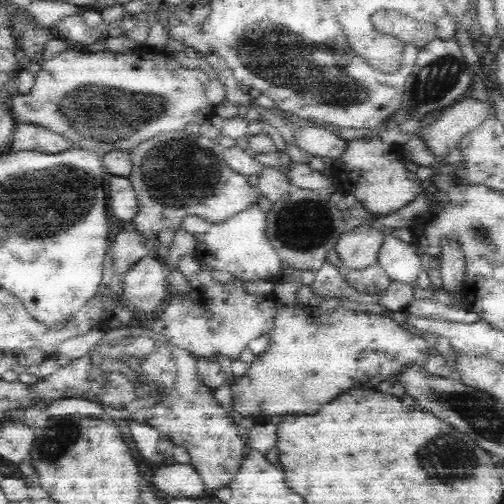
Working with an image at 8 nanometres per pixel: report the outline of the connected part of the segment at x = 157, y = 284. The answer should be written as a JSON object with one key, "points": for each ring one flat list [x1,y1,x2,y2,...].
{"points":[[154,254,139,260,121,280,126,296,124,305,138,316,151,317,166,302,168,270]]}

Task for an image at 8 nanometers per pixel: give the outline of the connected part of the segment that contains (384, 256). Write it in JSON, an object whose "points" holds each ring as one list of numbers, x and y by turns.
{"points":[[387,231,377,261,389,281,411,284,422,270,420,257,405,235]]}

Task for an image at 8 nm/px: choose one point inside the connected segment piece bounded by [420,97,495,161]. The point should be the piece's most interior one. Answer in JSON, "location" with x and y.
{"location":[443,136]}

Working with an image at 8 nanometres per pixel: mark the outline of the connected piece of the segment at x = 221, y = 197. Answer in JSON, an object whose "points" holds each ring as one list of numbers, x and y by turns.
{"points":[[185,131,156,135,150,140,142,141,130,152,132,158,132,174,127,178,132,183,138,208,133,218,133,229,144,238,157,240,163,230,176,232,182,227,188,215,198,215,211,223,226,222,251,204,258,203,258,192,250,185,248,178,231,169,223,158,225,149,219,142,212,142,205,137,198,137]]}

